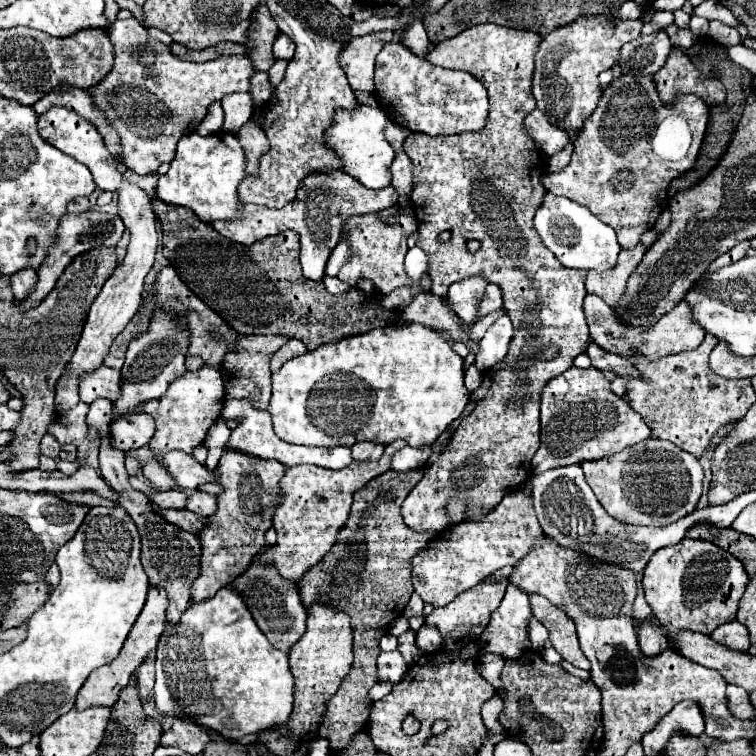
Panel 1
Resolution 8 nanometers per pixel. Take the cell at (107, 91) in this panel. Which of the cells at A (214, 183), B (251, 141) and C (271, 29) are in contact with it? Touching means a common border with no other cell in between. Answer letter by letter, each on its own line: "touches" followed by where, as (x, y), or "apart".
A: touches (177, 143)
B: apart
C: touches (252, 61)

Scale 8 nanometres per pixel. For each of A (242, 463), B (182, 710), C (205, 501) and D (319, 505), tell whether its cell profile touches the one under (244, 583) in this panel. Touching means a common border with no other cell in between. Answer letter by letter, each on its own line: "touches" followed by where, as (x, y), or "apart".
A: touches (247, 568)
B: touches (257, 624)
C: apart
D: touches (277, 571)

